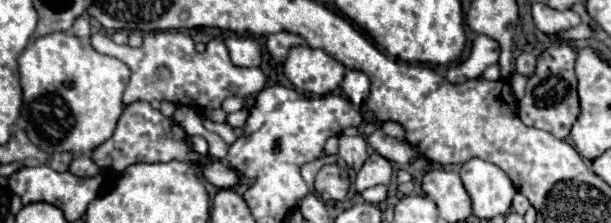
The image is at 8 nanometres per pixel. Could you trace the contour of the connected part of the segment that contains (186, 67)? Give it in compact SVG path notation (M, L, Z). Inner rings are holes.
M156 31L144 35L140 47L118 45L108 35L92 35L92 47L98 53L112 55L132 69L130 83L124 91L124 105L136 101L170 101L174 105L194 105L194 109L220 109L226 97L250 97L264 89L266 75L258 67L238 67L230 61L222 39L212 39L206 49L196 51L192 39L180 31Z

